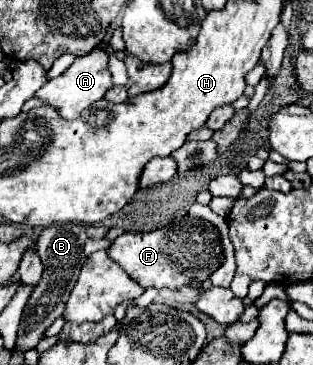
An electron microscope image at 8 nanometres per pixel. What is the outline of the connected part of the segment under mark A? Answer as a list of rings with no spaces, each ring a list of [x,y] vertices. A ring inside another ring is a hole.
[[[99,44],[89,54],[81,56],[81,58],[75,58],[75,62],[59,78],[49,80],[35,96],[45,100],[49,106],[57,108],[63,118],[73,120],[73,118],[81,116],[81,112],[85,108],[89,108],[93,102],[101,100],[113,86],[115,84],[113,84],[111,72],[109,72],[109,54],[105,52],[105,46]]]

